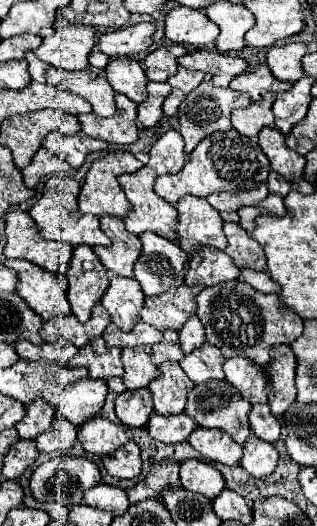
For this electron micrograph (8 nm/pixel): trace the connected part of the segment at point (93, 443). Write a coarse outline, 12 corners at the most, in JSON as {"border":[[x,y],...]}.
{"border":[[99,415],[79,427],[85,453],[105,457],[129,439]]}

